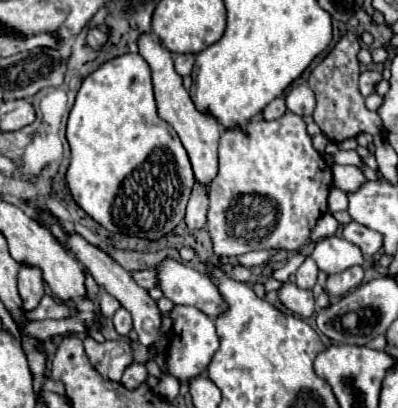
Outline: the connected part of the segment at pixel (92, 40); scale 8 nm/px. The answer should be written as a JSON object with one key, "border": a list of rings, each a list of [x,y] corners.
{"border":[[[89,27],[87,29],[87,43],[89,43],[89,47],[93,47],[93,49],[103,47],[105,41],[107,41],[107,35],[101,29],[97,29],[97,27]]]}

